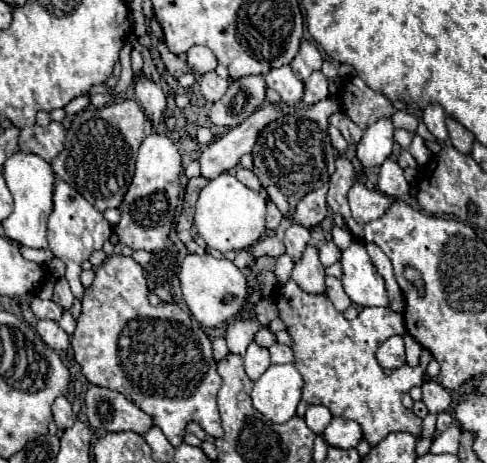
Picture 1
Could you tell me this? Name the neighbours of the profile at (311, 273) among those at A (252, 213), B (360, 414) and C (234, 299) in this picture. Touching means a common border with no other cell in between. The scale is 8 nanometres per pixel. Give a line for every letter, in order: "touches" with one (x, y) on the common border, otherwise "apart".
A: apart
B: touches (304, 290)
C: apart

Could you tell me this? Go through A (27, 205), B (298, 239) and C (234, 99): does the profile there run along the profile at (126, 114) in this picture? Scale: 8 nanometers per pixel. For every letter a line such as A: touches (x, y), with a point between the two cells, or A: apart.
A: touches (52, 170)
B: apart
C: apart

